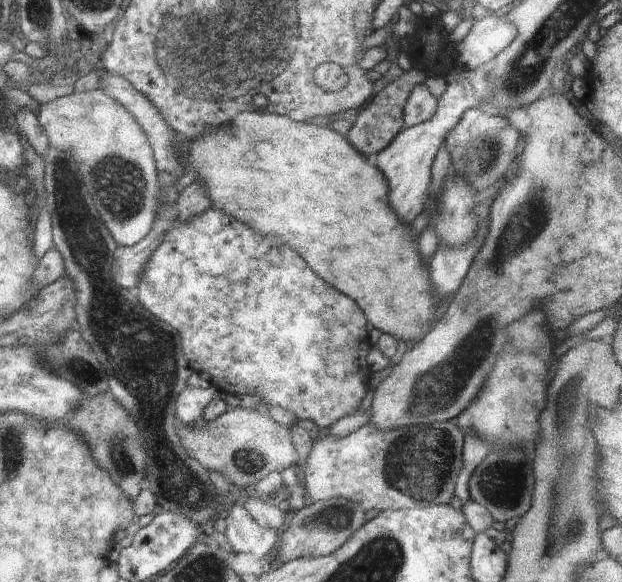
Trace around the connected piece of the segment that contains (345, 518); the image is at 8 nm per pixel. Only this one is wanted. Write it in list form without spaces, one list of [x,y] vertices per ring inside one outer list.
[[[330,498],[313,501],[301,510],[290,513],[286,526],[281,531],[279,547],[275,560],[282,564],[300,558],[322,557],[334,553],[352,537],[352,534],[364,525],[365,511],[356,500]]]

